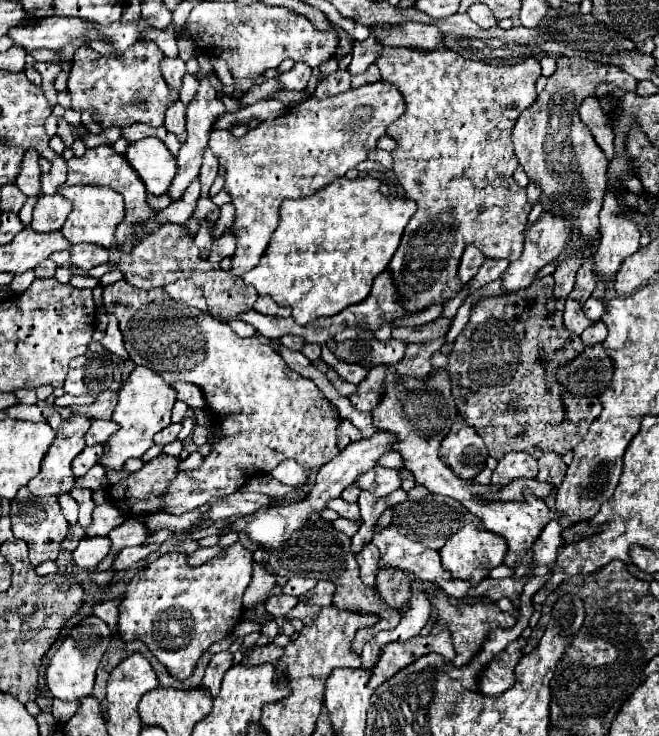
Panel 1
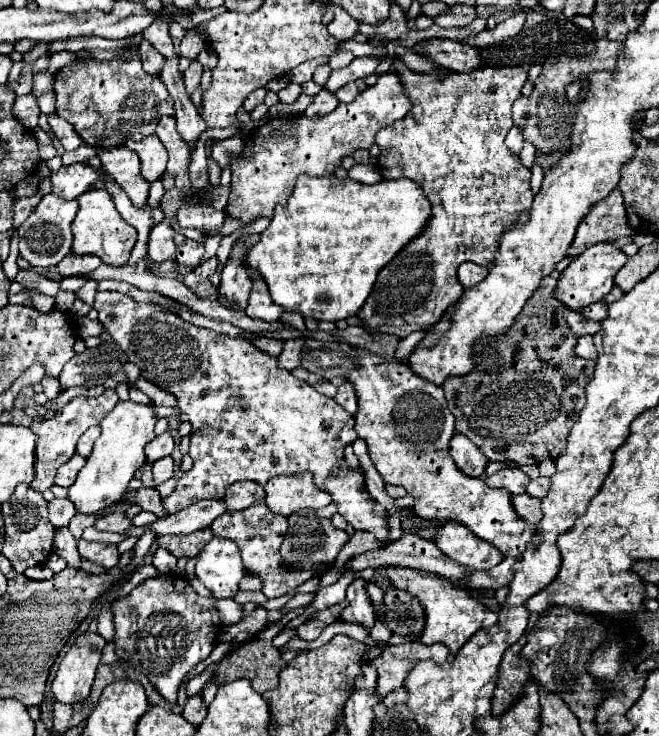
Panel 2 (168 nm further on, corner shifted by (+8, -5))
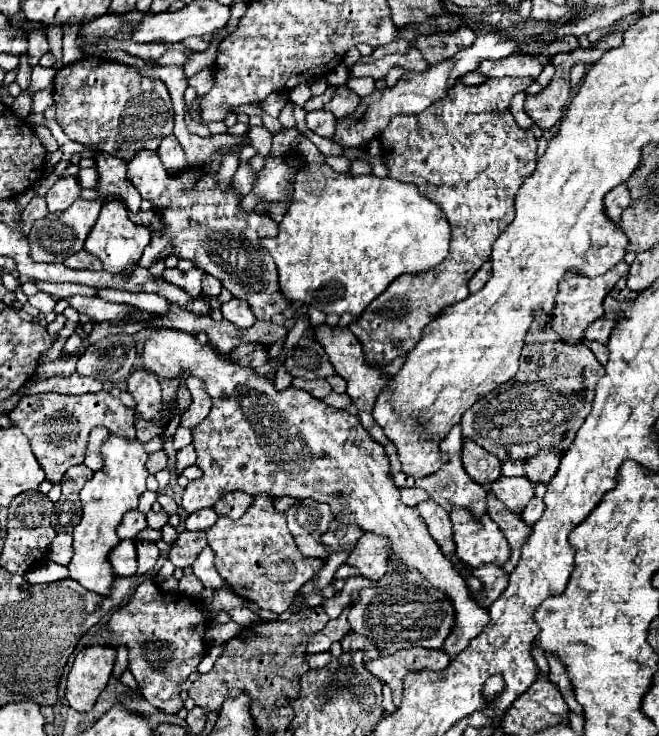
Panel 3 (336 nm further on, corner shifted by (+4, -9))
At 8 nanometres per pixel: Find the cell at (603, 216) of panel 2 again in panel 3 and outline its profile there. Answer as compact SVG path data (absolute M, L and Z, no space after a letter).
M618 185L614 187L606 197L604 197L604 213L606 217L620 227L622 223L622 211L630 205L630 193L626 189L626 185Z

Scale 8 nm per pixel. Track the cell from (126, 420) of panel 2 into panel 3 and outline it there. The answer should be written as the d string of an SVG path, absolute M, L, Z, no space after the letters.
M108 433L102 443L102 459L104 467L94 473L94 477L84 485L80 491L82 501L82 519L74 527L74 557L68 563L70 577L76 579L82 587L96 591L100 595L110 593L112 577L116 575L108 565L108 553L114 545L120 543L116 535L116 525L122 521L124 513L138 507L138 497L146 489L146 459L148 453L144 451L144 443L138 439L124 439L116 433Z

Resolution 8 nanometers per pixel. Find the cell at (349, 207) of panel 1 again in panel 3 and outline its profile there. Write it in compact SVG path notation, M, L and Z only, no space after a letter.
M304 165L294 181L292 205L278 225L274 239L262 239L276 267L280 293L322 313L350 313L358 317L402 273L420 273L436 267L450 249L450 223L440 205L428 201L412 183L380 179L376 175L344 175L328 165Z

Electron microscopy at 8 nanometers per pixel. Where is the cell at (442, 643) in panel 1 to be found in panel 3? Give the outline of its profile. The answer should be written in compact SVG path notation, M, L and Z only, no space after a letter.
M414 647L414 649L402 649L392 655L382 655L374 661L368 661L366 669L390 685L394 705L398 707L402 701L402 679L410 671L422 671L422 669L442 671L448 663L450 657L440 649Z

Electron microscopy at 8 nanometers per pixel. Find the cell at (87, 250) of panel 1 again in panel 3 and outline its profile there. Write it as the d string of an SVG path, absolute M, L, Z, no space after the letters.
M86 251L74 253L72 257L68 257L68 259L64 261L64 265L68 265L70 269L92 269L92 271L100 271L100 269L102 269L98 257L92 257L92 255L86 253Z

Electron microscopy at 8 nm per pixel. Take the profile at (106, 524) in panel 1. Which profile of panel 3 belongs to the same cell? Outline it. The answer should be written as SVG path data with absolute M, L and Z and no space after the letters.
M128 511L122 519L122 523L118 525L116 533L120 539L134 539L142 529L146 529L146 515L142 515L138 511Z

